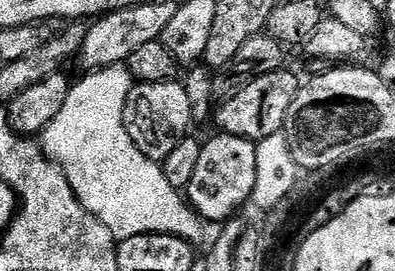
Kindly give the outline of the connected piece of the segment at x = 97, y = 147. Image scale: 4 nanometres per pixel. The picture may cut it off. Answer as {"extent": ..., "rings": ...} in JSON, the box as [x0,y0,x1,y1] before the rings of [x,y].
{"extent":[40,65,200,241],"rings":[[[119,65],[83,76],[78,84],[71,86],[68,101],[64,101],[60,113],[43,129],[40,136],[43,156],[62,171],[83,210],[104,225],[115,240],[141,235],[175,235],[194,241],[200,220],[189,202],[168,185],[155,160],[128,150],[122,116],[132,86],[130,72]]]}

